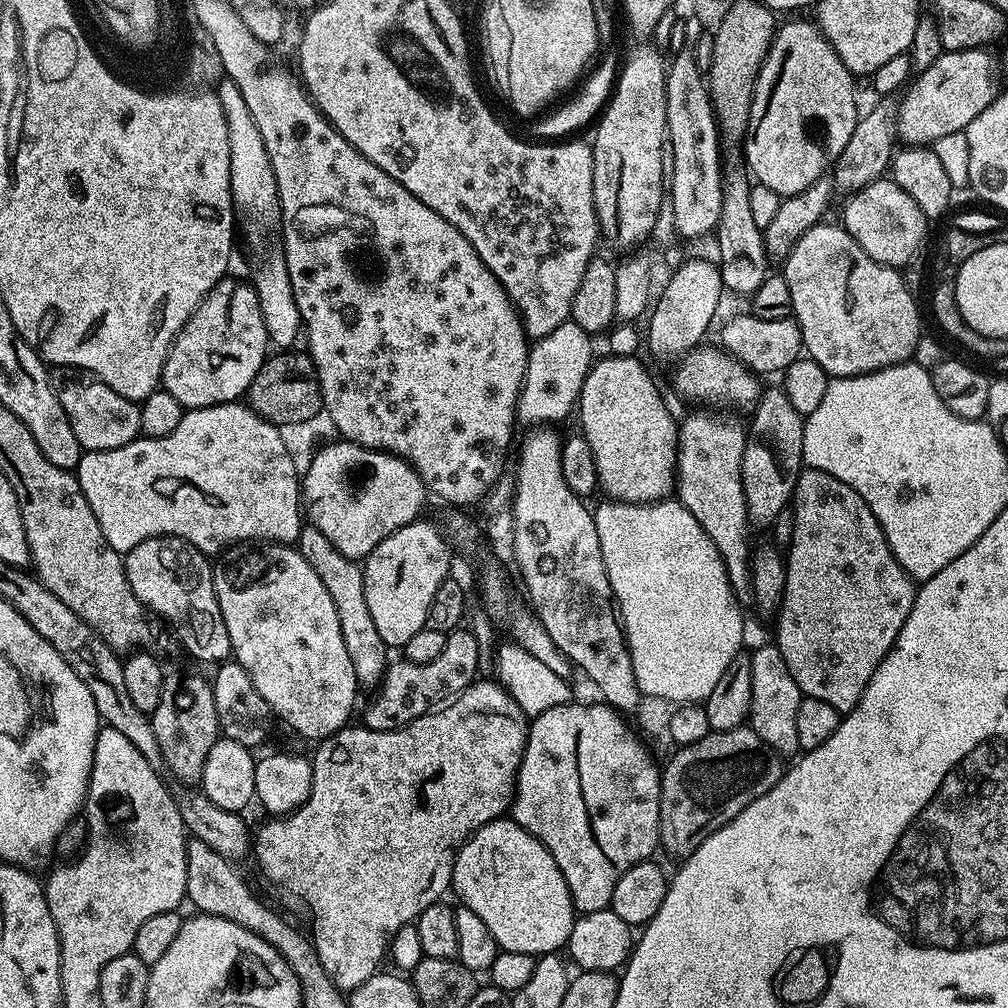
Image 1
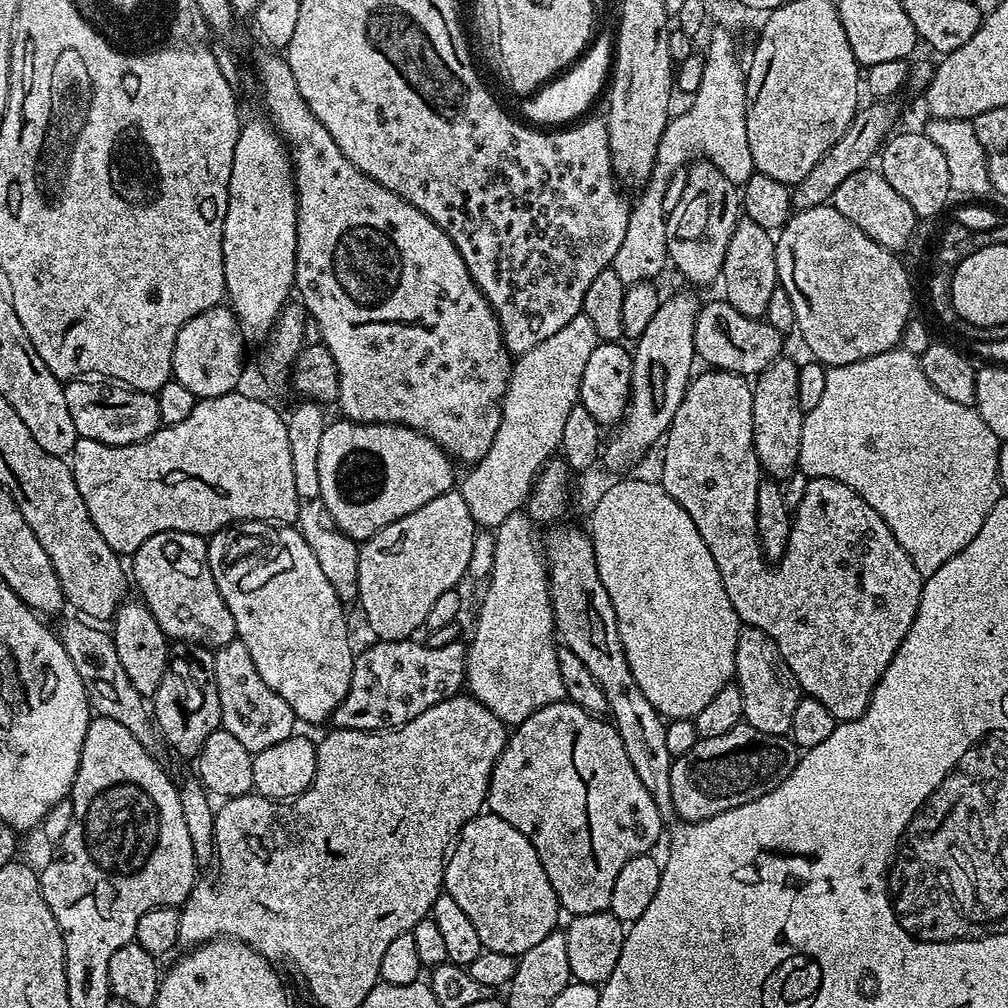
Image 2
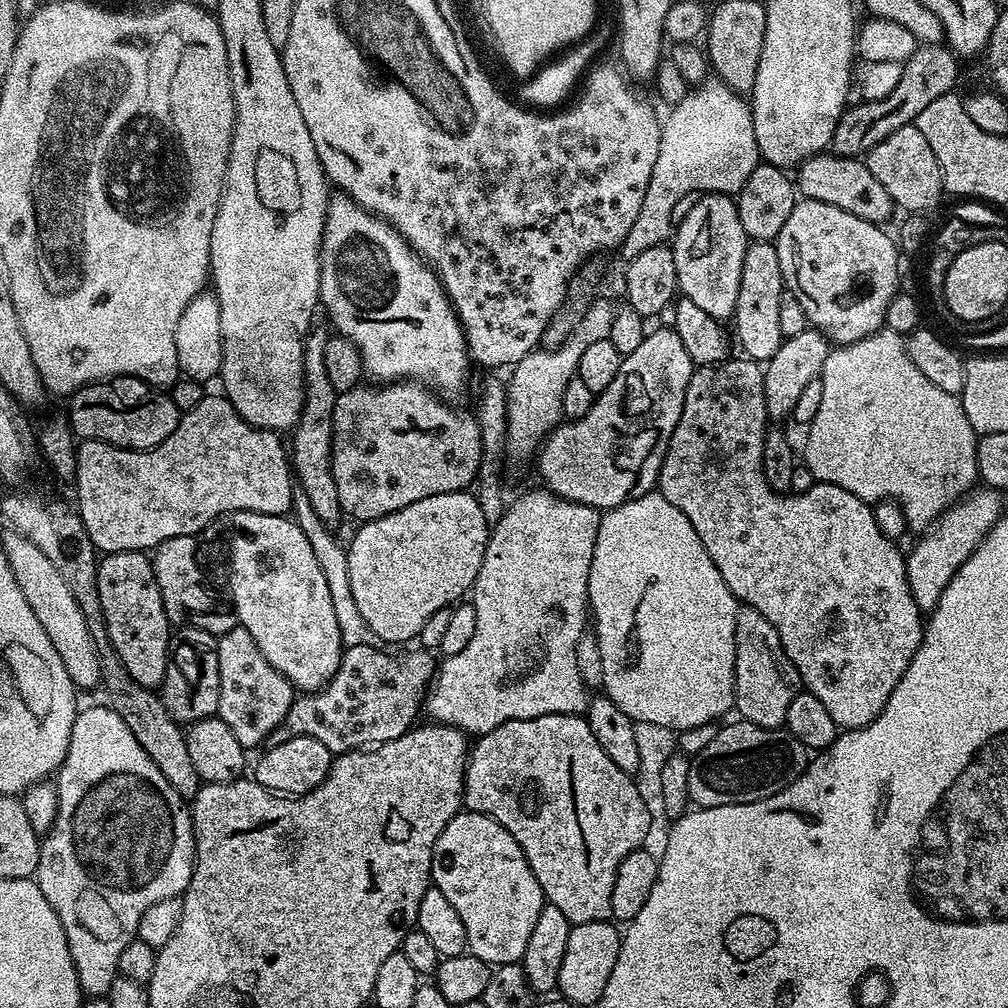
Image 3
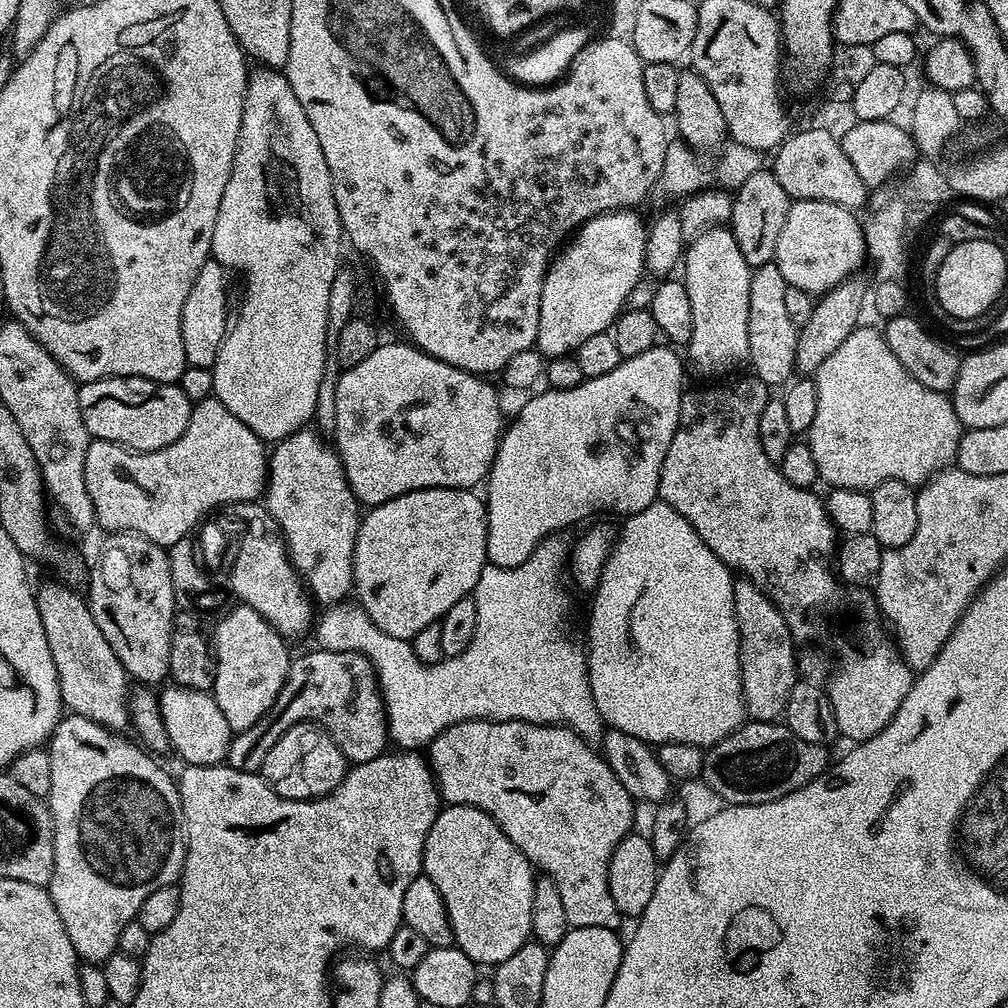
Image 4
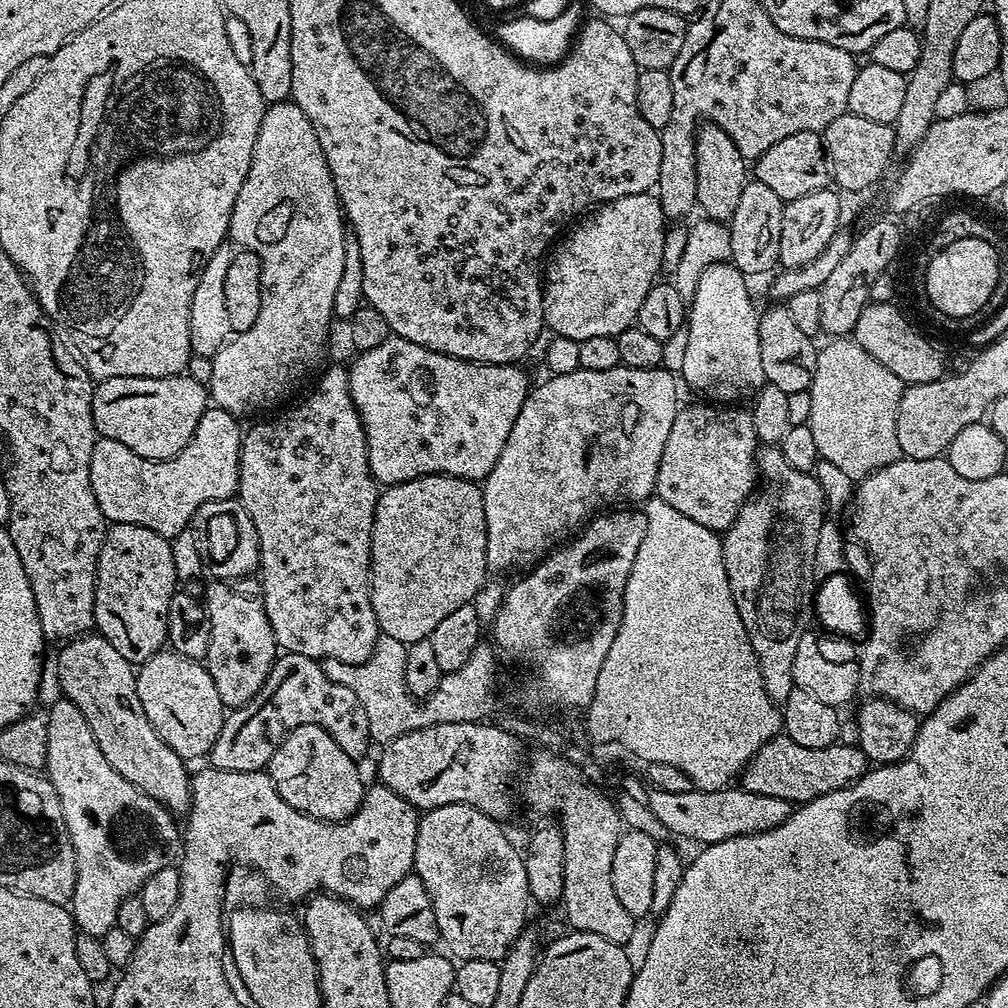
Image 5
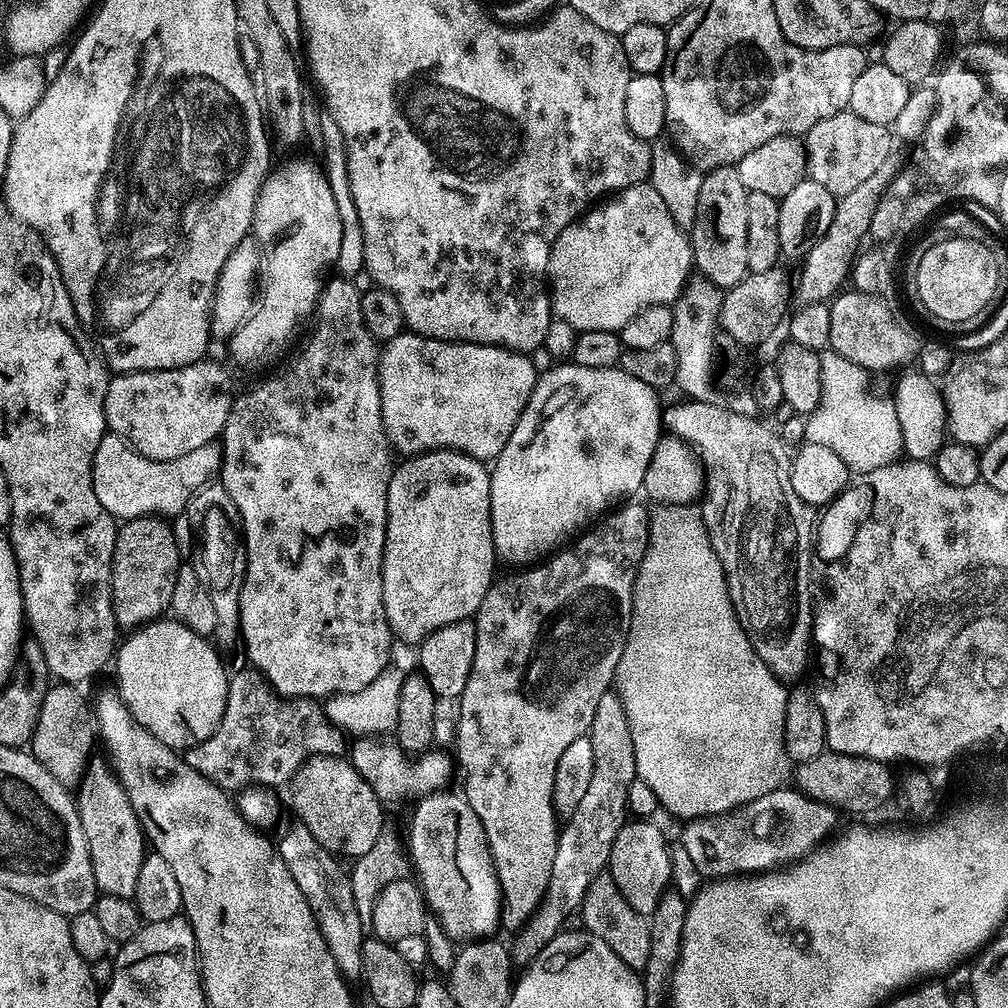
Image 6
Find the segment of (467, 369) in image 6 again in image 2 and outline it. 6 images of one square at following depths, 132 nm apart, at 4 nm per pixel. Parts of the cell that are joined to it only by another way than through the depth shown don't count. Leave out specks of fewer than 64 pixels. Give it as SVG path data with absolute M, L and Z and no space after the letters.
M336 418L333 424L332 421L325 423L324 433L322 434L322 447L318 449L318 483L322 486L322 502L326 504L326 510L330 512L330 518L334 518L336 525L351 540L357 542L370 539L386 526L390 526L390 522L398 522L398 518L406 518L406 514L414 514L414 510L418 510L418 506L426 506L426 502L453 491L458 475L456 476L456 472L452 467L454 467L454 464L448 453L443 452L429 436L424 436L422 433L414 431L413 428L407 428L401 424L359 424L353 420Z

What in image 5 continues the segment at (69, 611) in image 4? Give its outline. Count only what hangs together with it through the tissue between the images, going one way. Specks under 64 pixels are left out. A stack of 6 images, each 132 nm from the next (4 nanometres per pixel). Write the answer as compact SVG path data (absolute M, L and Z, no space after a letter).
M85 634L67 641L56 656L56 676L60 679L63 699L74 702L86 718L93 738L98 742L106 762L134 782L150 798L163 804L173 814L187 813L192 799L190 768L184 757L164 744L138 702L137 669L106 638L99 634Z

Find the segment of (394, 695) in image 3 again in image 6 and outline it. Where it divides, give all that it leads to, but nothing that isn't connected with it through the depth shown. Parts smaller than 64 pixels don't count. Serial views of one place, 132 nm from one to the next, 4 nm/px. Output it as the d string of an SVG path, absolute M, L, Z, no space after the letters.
M244 666L241 672L232 672L228 681L226 710L218 730L198 746L187 749L183 758L198 774L225 790L242 790L247 786L287 785L296 775L297 768L315 754L318 756L344 756L346 732L337 727L324 713L323 707L312 698L285 698L270 687L267 680L251 666Z

